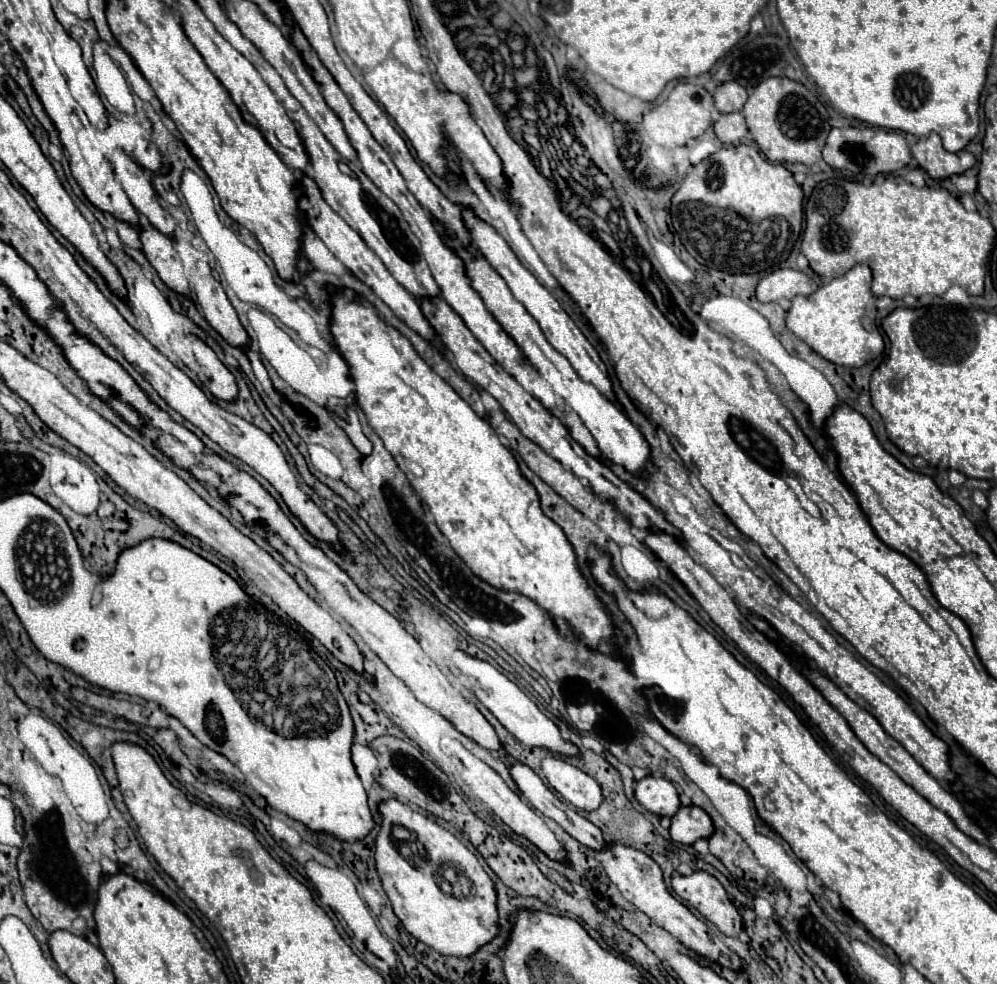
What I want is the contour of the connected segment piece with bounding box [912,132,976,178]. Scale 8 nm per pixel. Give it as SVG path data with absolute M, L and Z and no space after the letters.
M936 132L920 138L912 146L912 156L918 160L920 168L930 174L930 178L950 178L952 174L962 174L976 162L976 158L966 150L954 154L944 150L942 138Z

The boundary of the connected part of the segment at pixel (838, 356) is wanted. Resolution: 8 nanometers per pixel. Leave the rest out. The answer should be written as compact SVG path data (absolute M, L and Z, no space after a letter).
M856 264L856 268L850 268L844 276L834 278L832 282L820 286L816 292L812 292L808 296L796 296L792 300L792 308L788 310L786 326L802 342L806 342L814 352L818 352L822 358L848 368L860 368L860 366L875 359L876 356L880 356L885 348L882 334L876 328L876 296L872 294L870 284L872 284L870 266L868 264Z

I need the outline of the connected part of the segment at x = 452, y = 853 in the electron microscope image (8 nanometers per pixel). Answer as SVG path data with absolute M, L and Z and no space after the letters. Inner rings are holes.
M396 798L380 802L378 810L382 814L382 826L374 842L376 872L404 928L444 956L470 956L490 942L498 932L496 892L494 882L478 858L454 834ZM414 842L422 846L418 848L424 858L420 866L402 854L414 852Z

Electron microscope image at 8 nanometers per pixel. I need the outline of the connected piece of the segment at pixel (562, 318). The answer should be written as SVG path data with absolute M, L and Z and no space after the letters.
M462 208L460 212L464 212L464 220L468 220L468 228L472 228L472 244L476 248L480 248L480 252L484 254L484 258L490 262L490 266L504 278L504 282L508 284L510 292L514 294L514 298L524 304L524 308L534 316L534 320L538 322L538 326L542 328L546 340L562 354L568 358L568 362L572 364L572 368L580 374L580 378L584 382L590 382L594 384L602 394L606 394L616 406L618 402L614 400L612 396L612 384L608 380L608 374L606 374L606 366L602 364L598 352L592 348L592 344L586 340L586 336L578 330L578 326L574 324L574 320L562 310L562 306L558 304L558 300L534 278L532 272L528 272L520 260L516 258L516 254L510 250L510 246L506 244L506 240L490 226L486 224L482 218L476 216L476 212L472 208Z

